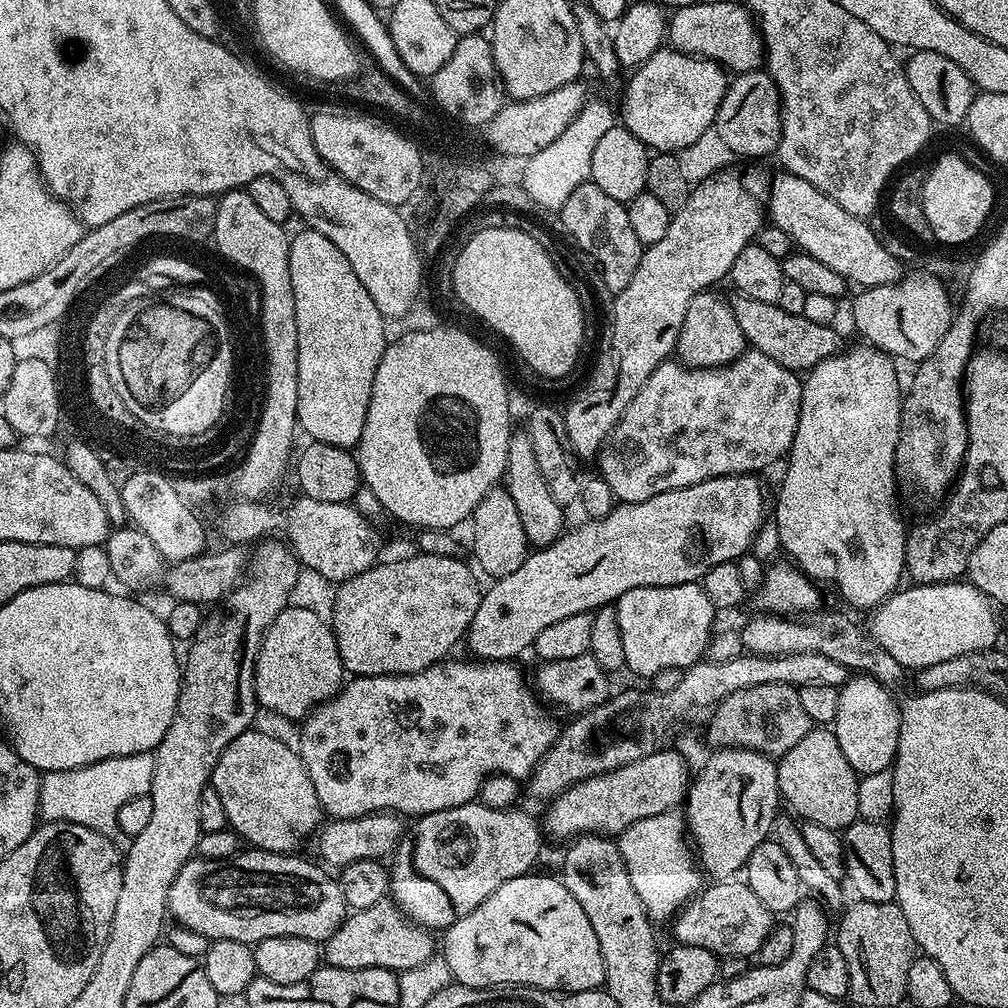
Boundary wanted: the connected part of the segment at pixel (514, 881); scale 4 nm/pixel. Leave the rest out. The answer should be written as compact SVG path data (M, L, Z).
M536 875L510 878L510 882L498 886L482 906L455 920L443 933L442 957L455 983L471 988L523 986L557 994L590 992L605 983L602 950L594 935L594 926L590 926L590 918L586 918L586 910L582 910L574 894L566 890L563 879Z

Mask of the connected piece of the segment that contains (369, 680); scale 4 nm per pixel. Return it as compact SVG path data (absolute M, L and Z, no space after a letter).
M472 658L469 659L469 664L463 664L460 660L452 659L445 659L439 664L414 674L357 676L349 679L335 696L330 697L325 704L319 704L310 715L304 717L299 725L299 728L301 727L300 744L298 743L300 760L306 766L306 774L310 774L310 782L314 782L314 794L318 794L321 809L329 817L349 820L359 816L369 816L375 812L391 812L404 818L409 818L408 816L419 818L438 810L473 803L480 795L480 786L484 779L493 776L496 772L501 772L521 782L527 781L532 771L538 766L538 762L542 762L550 746L554 746L556 737L560 735L561 725L556 724L555 718L551 716L553 713L545 707L539 695L530 687L529 681L528 684L524 681L519 663L510 660Z

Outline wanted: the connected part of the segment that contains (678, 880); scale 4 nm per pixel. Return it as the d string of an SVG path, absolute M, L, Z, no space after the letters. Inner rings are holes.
M679 811L654 814L654 818L642 818L642 822L634 822L634 826L620 833L618 843L630 874L630 882L634 882L634 890L638 890L638 898L642 898L642 906L653 921L671 921L700 891L702 872L690 847L685 817Z

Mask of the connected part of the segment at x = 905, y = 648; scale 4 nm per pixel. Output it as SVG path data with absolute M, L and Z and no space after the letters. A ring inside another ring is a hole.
M967 582L917 584L901 587L871 613L870 635L906 670L938 666L950 658L997 647L1000 620L982 590Z

